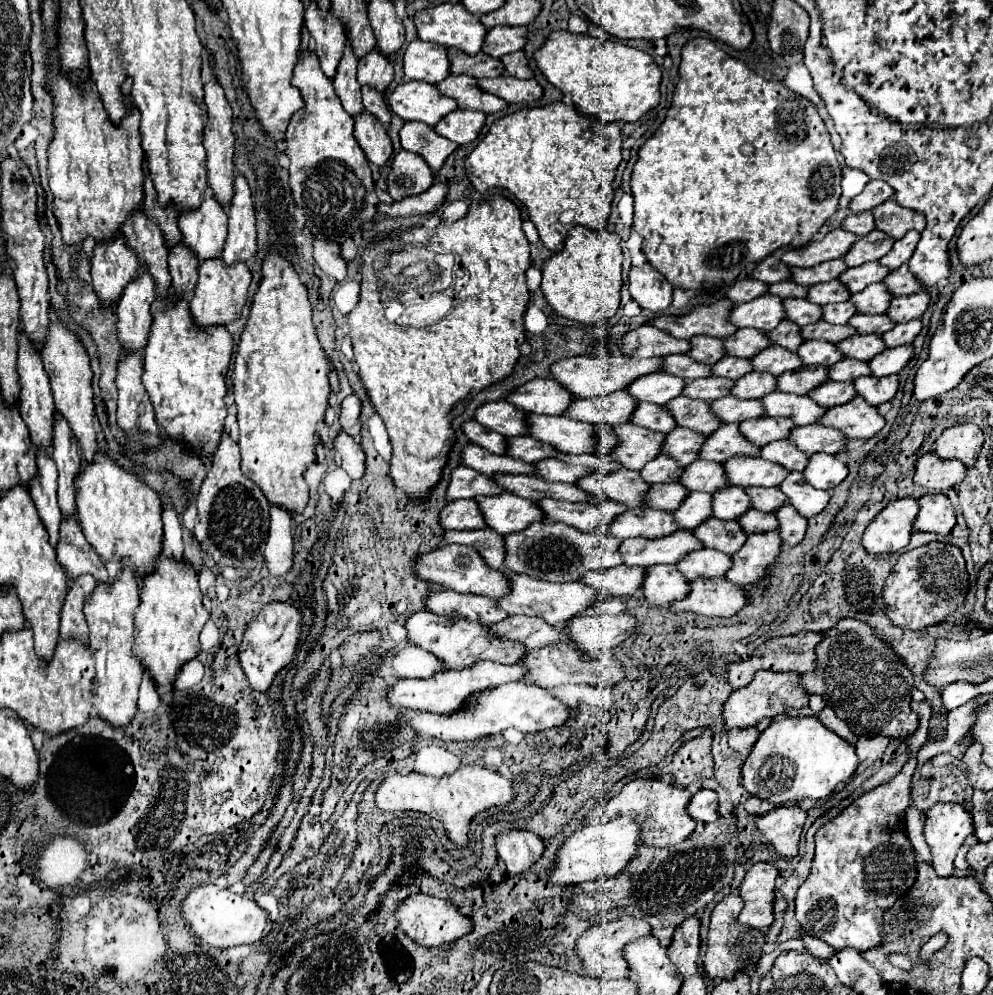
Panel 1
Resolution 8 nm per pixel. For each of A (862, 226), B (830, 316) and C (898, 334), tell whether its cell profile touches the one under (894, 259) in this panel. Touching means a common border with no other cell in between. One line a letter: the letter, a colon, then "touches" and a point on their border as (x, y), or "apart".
A: apart
B: apart
C: apart

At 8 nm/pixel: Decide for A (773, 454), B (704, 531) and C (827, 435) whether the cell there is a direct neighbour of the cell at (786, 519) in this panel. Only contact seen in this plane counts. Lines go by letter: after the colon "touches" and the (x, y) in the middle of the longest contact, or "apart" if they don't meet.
A: apart
B: apart
C: apart

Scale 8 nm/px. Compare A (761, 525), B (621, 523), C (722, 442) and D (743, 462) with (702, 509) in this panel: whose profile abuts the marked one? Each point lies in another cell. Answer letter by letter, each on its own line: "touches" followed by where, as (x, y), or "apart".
A: apart
B: touches (674, 520)
C: apart
D: apart

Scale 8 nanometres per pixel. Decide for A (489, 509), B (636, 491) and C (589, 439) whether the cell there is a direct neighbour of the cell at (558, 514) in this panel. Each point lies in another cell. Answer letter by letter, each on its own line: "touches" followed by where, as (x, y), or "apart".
A: touches (540, 509)
B: touches (616, 501)
C: apart

